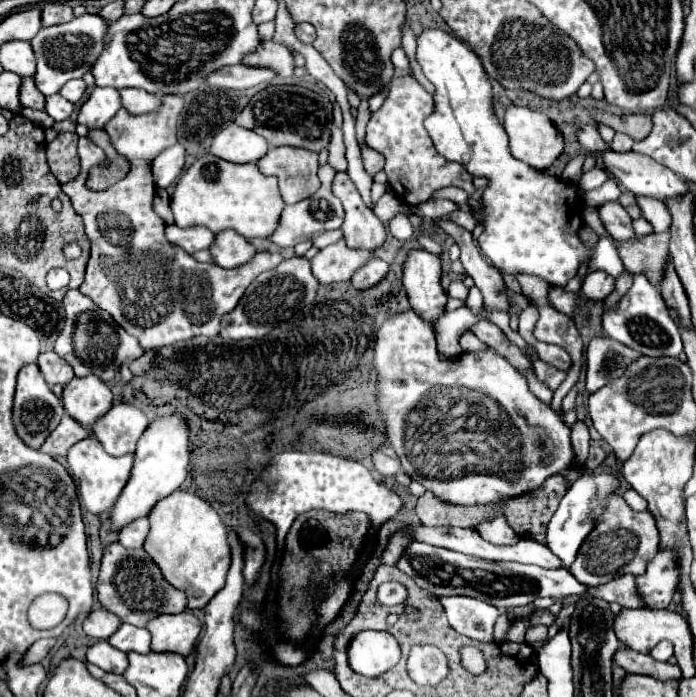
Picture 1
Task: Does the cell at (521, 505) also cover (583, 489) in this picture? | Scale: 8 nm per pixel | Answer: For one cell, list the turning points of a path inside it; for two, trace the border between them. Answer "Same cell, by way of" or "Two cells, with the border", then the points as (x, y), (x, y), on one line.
Two cells, with the border (547, 546), (547, 523), (550, 523), (564, 494), (569, 490), (569, 485)

